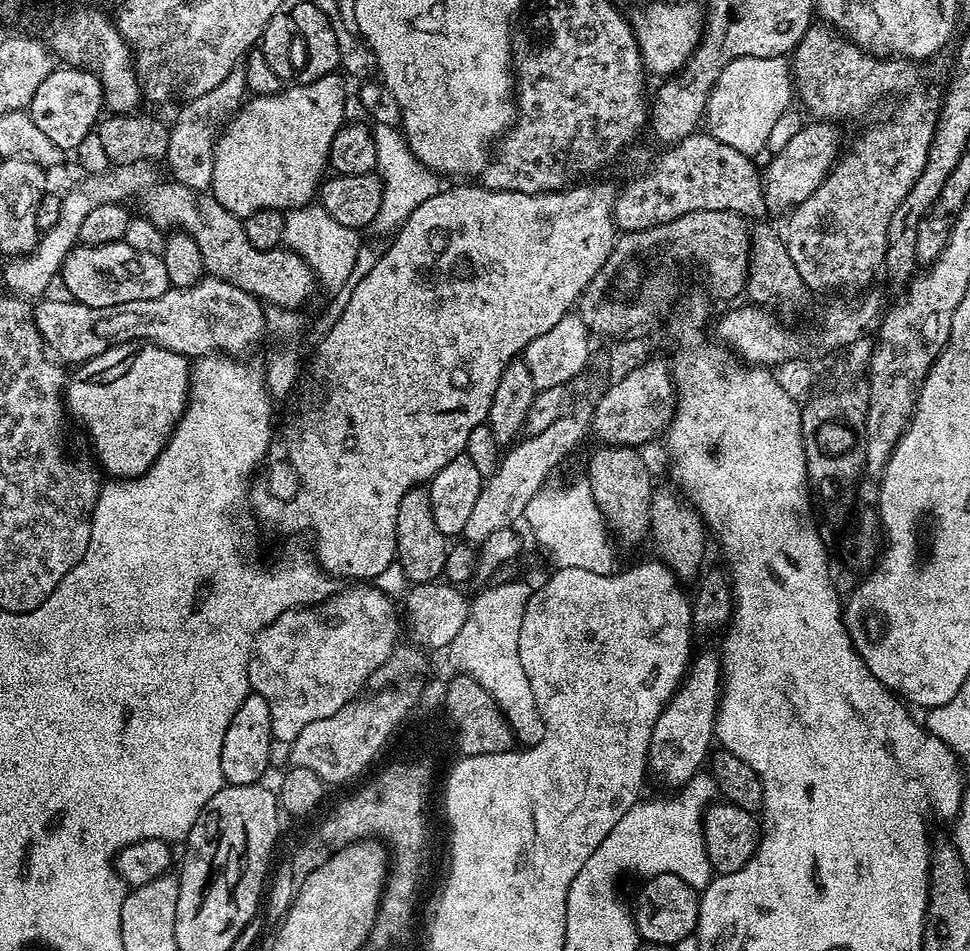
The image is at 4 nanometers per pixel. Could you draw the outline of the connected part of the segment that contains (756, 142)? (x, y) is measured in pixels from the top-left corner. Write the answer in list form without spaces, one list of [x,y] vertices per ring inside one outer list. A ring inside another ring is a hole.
[[[743,56],[740,60],[731,60],[708,95],[706,131],[718,138],[718,142],[726,142],[726,146],[734,146],[734,150],[755,157],[756,152],[767,149],[770,130],[774,130],[778,118],[793,107],[792,100],[794,104],[794,77],[785,57]]]

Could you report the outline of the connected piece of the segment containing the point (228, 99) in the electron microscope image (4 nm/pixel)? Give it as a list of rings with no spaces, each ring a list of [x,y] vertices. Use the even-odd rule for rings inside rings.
[[[237,70],[231,72],[222,82],[222,86],[214,86],[214,90],[210,90],[206,94],[202,94],[198,98],[187,101],[183,105],[184,108],[176,116],[176,121],[171,121],[168,129],[168,154],[166,157],[166,165],[172,170],[171,179],[175,183],[186,186],[195,192],[208,192],[212,187],[212,179],[214,178],[214,154],[216,153],[216,141],[222,131],[222,125],[225,123],[229,114],[235,114],[240,111],[246,100],[246,89],[244,86],[243,71]]]

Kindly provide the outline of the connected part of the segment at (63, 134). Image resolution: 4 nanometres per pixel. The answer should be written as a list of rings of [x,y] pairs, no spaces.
[[[58,66],[43,80],[42,86],[38,86],[26,111],[42,129],[42,134],[46,134],[50,142],[54,142],[54,146],[74,150],[82,142],[82,138],[86,138],[86,134],[97,127],[105,108],[104,87],[93,72],[84,68]]]

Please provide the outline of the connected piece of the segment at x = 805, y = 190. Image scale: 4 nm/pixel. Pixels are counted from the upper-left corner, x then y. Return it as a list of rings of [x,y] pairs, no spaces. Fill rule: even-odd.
[[[827,120],[805,123],[798,134],[794,134],[794,138],[790,138],[790,142],[786,142],[786,146],[782,146],[782,150],[771,157],[768,169],[765,167],[762,172],[769,209],[787,209],[801,204],[806,202],[806,198],[810,198],[810,194],[814,194],[814,190],[818,190],[842,152],[840,132],[836,128],[839,127]]]

